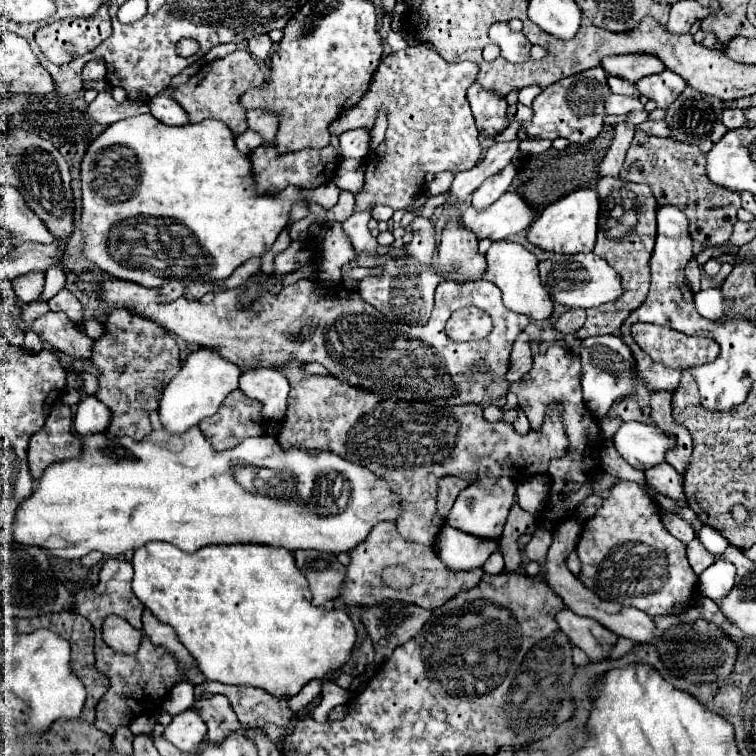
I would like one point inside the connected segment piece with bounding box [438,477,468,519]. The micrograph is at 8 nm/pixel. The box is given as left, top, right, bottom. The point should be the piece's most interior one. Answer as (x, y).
(449, 488)

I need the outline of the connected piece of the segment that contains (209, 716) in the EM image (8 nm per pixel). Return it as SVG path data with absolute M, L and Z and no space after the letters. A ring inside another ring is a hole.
M212 695L210 699L196 701L196 711L208 725L208 739L212 743L222 743L230 733L244 733L244 727L236 719L228 699L224 695Z

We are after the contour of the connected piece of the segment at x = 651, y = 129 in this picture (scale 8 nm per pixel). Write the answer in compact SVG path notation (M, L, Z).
M646 121L636 129L642 129L644 133L656 135L656 137L668 137L668 125L664 125L664 121Z

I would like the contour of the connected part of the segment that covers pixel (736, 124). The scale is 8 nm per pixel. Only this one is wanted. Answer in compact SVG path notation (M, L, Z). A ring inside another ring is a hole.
M726 109L722 115L722 121L728 129L740 129L740 127L750 127L750 123L744 117L742 109Z

